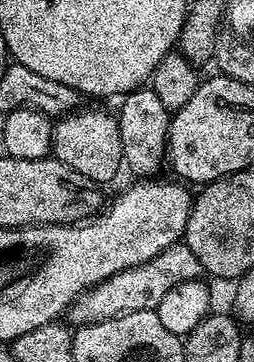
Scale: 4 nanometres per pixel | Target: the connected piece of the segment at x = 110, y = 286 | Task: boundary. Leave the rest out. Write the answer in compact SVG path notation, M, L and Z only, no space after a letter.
M185 242L170 244L161 250L149 262L138 264L132 268L121 270L107 280L92 285L74 300L69 308L70 323L75 326L96 324L109 318L117 318L125 314L133 314L141 310L158 309L161 298L173 290L182 280L197 280L204 275L201 262L197 262L197 254L189 250Z

